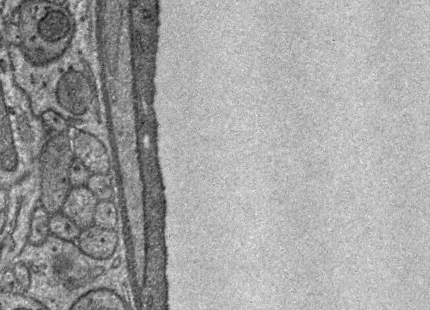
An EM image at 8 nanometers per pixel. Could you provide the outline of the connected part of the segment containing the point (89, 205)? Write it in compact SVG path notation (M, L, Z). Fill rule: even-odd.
M86 186L73 187L66 196L60 213L73 221L80 230L84 230L93 225L97 203L98 199Z

